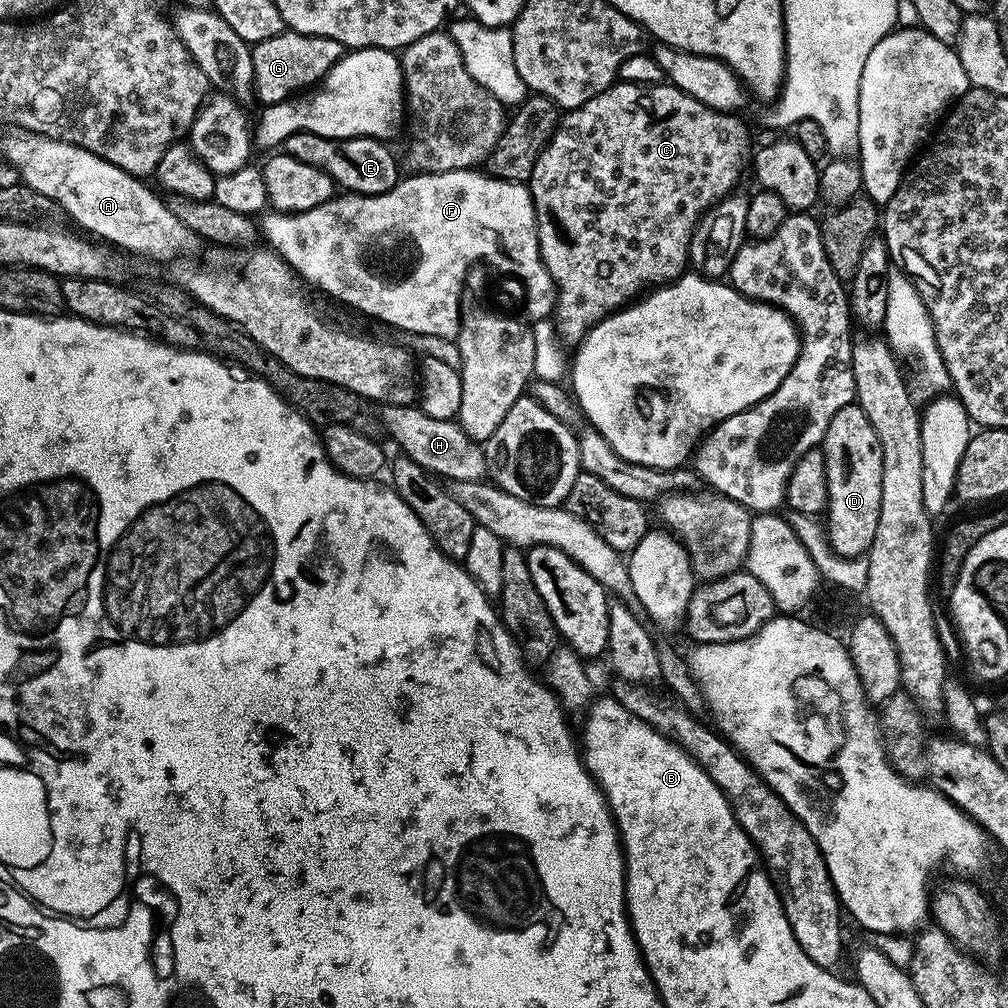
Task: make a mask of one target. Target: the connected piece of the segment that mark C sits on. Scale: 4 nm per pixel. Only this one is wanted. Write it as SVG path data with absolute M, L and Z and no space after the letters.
M667 82L660 84L611 84L602 94L592 96L581 108L567 109L561 115L556 132L550 142L542 150L538 162L534 162L532 176L527 186L532 192L532 200L536 203L536 229L538 230L538 246L542 254L542 262L556 284L556 311L554 323L561 341L568 346L579 345L580 341L600 320L605 320L612 312L633 303L641 294L685 275L688 263L688 247L690 238L696 229L700 217L724 199L733 191L732 188L744 176L744 168L750 164L750 148L748 152L748 128L739 119L739 115L731 112L719 112L702 102L698 98L690 98L680 88Z

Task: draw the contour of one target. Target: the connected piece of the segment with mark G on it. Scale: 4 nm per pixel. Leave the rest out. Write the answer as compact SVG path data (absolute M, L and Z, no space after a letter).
M287 29L278 33L274 38L268 38L265 42L260 42L258 44L253 45L252 48L252 70L253 70L253 85L254 85L254 94L257 98L257 101L260 100L262 103L261 105L267 106L269 104L277 104L280 101L284 101L299 93L301 90L307 89L312 85L315 85L317 82L324 79L324 76L332 69L333 65L337 63L344 55L346 49L343 44L340 42L335 42L334 39L330 38L322 38L321 36L312 36L312 35L302 35L300 32L296 32L292 29Z

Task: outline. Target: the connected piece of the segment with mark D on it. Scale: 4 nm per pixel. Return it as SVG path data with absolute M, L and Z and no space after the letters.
M849 402L846 406L842 406L842 410L838 410L838 414L834 414L834 418L830 418L830 426L826 426L826 434L824 435L823 442L824 457L826 458L826 474L827 474L827 494L828 494L828 507L826 509L826 517L830 524L827 522L826 535L836 536L836 545L832 550L840 556L846 558L857 558L865 555L868 549L871 548L872 542L877 534L878 517L881 513L881 500L882 500L882 444L878 439L878 434L874 431L874 426L870 426L870 418L866 418L866 414L862 414L860 405L855 402Z

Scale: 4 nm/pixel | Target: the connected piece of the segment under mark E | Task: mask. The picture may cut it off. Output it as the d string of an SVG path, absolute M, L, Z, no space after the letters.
M299 132L290 134L282 145L285 156L298 158L298 162L306 162L310 166L318 166L318 170L326 170L330 178L345 193L358 196L373 196L386 194L402 179L402 164L392 153L391 143L379 140L373 136L355 136L345 140L326 138L322 134Z

